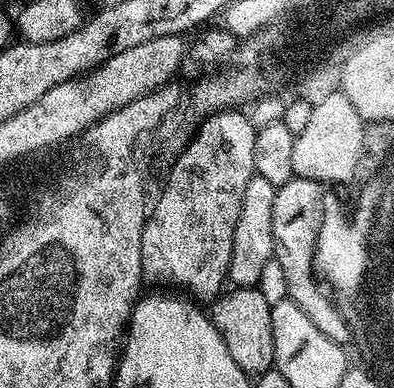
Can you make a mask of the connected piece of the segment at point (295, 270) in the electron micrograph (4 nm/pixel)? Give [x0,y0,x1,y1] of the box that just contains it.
[272,177,351,346]

